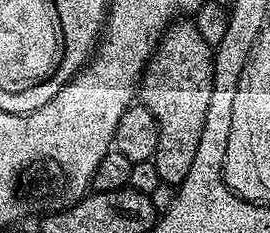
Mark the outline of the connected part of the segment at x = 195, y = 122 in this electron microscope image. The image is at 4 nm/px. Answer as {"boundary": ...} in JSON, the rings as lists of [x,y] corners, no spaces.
{"boundary":[[[174,21],[166,28],[159,44],[142,72],[140,101],[156,117],[158,140],[153,162],[163,183],[180,184],[192,169],[196,149],[200,149],[200,137],[204,133],[204,121],[208,117],[208,105],[214,88],[214,56],[212,43],[198,32],[194,23]]]}

